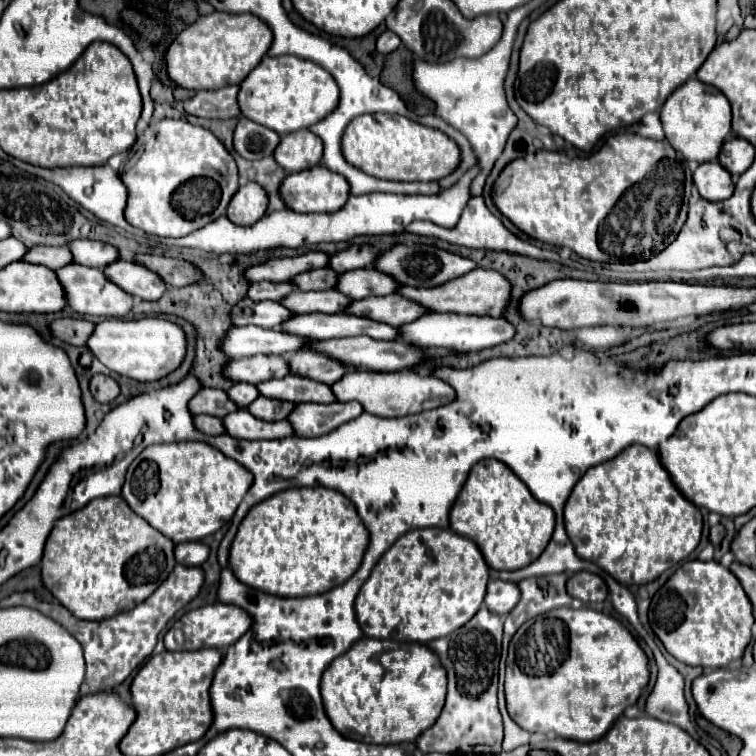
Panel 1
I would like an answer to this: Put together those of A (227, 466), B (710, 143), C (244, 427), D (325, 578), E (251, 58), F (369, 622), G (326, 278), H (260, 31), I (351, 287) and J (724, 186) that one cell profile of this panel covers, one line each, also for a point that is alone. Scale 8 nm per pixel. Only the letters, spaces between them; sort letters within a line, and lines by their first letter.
A
B
C
D
E H
F
G
I
J

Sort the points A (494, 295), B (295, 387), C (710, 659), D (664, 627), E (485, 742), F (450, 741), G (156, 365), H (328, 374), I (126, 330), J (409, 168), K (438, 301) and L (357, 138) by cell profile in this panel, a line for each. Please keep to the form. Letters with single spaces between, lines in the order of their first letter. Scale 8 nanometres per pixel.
A K
B
C D
E F
G I
H
J L

